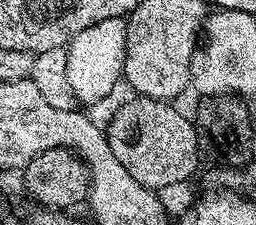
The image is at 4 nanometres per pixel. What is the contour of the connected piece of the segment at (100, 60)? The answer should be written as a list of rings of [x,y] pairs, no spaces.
[[[125,18],[91,24],[72,38],[67,47],[67,84],[82,107],[101,102],[122,81],[125,73]]]

